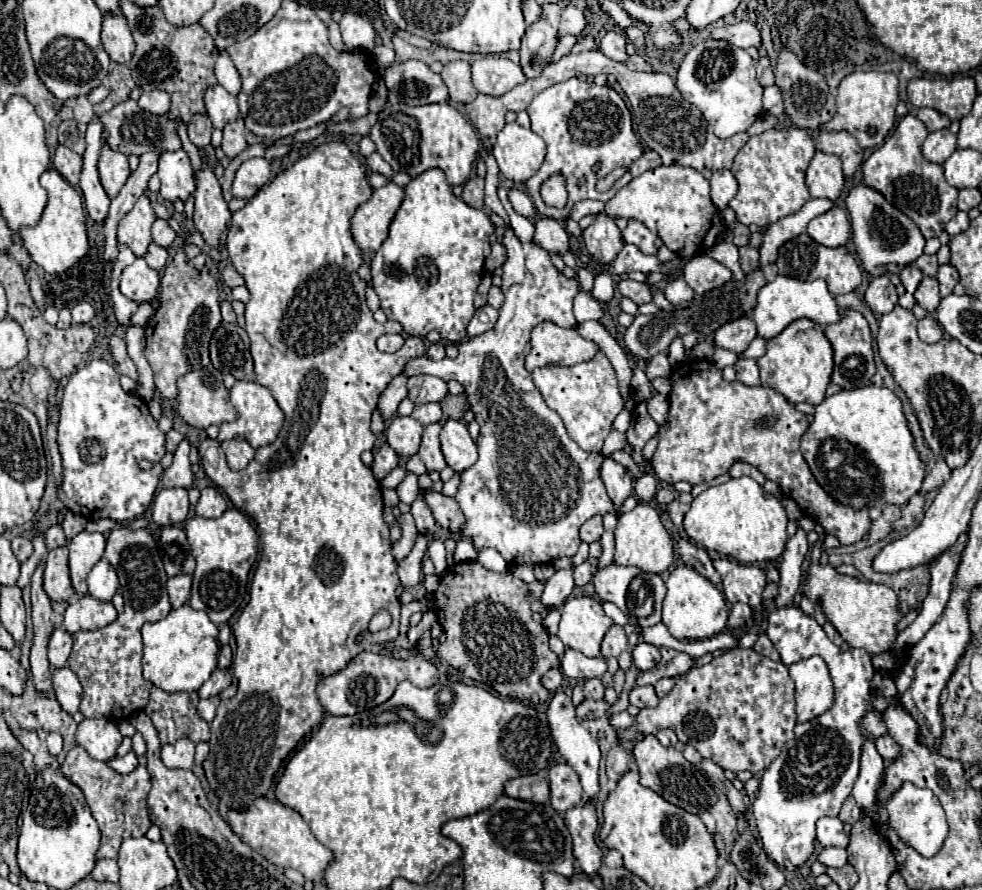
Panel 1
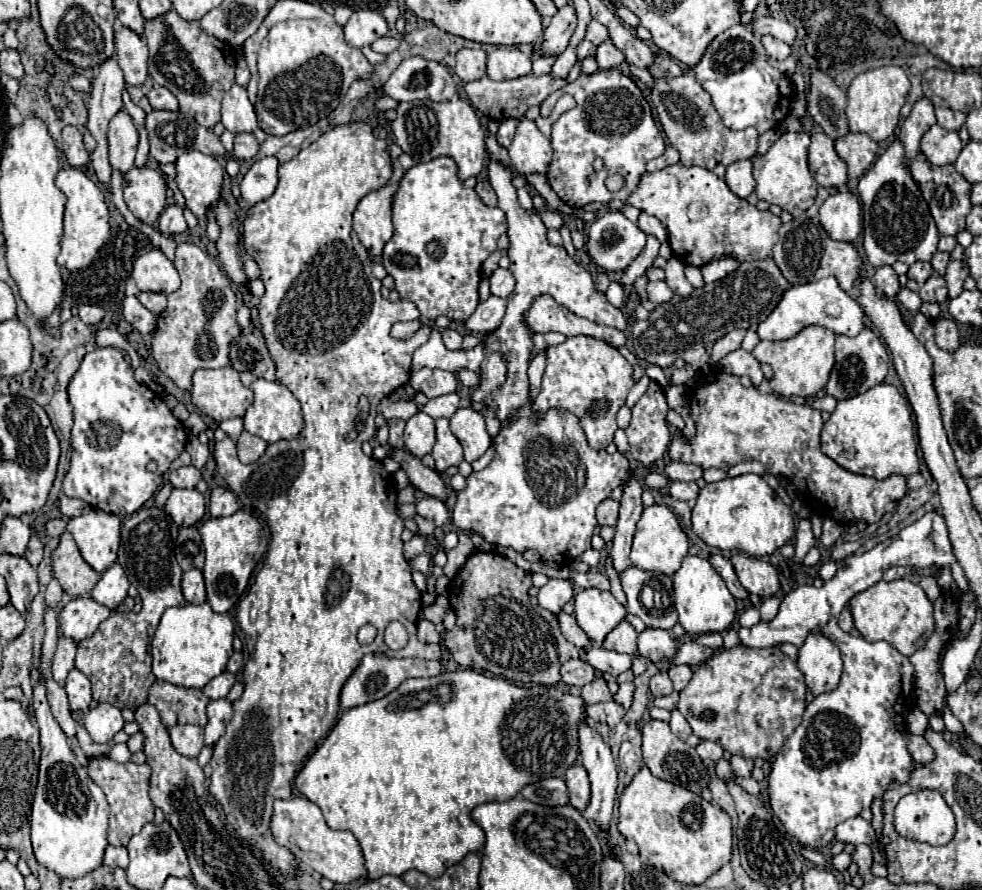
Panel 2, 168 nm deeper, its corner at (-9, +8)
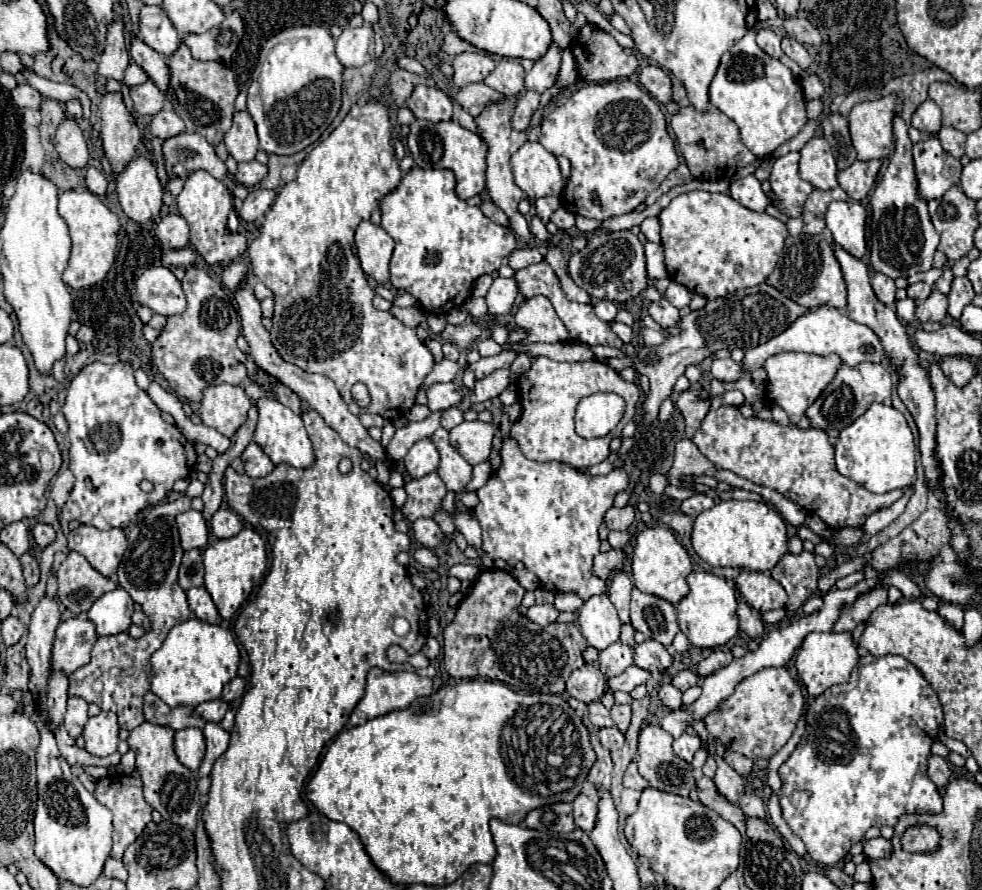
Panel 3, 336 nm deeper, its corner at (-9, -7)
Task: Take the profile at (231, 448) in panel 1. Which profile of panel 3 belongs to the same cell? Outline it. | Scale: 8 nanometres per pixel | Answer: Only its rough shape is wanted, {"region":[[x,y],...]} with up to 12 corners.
{"region":[[251,442],[241,460],[249,478],[267,476],[275,466]]}

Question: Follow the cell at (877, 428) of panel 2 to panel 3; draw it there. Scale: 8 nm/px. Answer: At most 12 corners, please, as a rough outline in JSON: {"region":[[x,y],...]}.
{"region":[[871,404],[839,432],[837,472],[869,492],[915,482],[905,416]]}

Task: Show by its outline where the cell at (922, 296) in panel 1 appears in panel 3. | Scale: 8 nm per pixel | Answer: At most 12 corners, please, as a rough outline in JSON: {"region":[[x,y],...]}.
{"region":[[939,290],[917,306],[919,322],[941,322],[947,296]]}

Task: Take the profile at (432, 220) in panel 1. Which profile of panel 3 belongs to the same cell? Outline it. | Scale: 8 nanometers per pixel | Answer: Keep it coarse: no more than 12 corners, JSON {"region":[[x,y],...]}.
{"region":[[411,168],[381,200],[391,284],[447,314],[517,248]]}

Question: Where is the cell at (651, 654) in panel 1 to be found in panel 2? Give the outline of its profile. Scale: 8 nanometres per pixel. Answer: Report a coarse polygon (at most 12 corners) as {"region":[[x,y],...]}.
{"region":[[645,629],[637,637],[637,655],[665,663],[677,643],[663,629]]}

